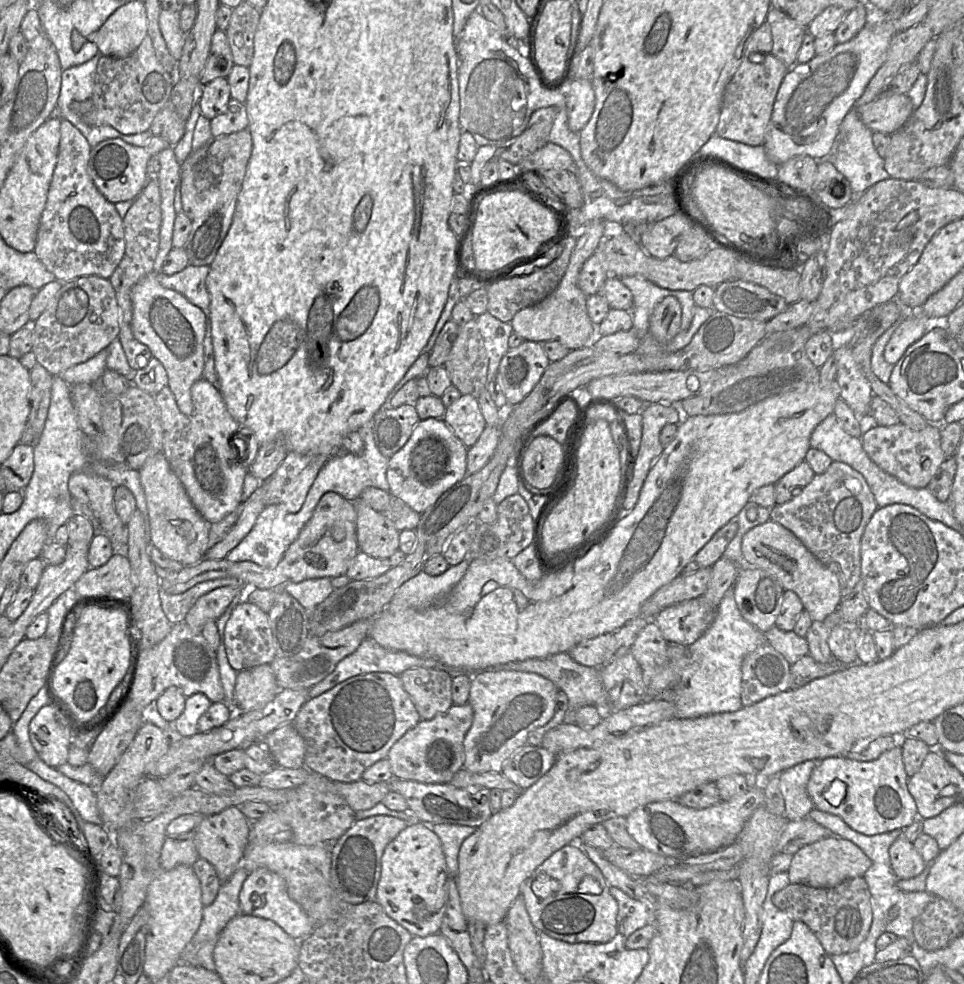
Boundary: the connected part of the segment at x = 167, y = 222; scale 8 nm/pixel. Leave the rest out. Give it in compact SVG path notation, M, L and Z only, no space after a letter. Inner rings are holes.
M173 147L165 148L155 155L161 164L161 169L157 174L157 181L161 195L162 222L154 272L161 273L164 260L173 248L172 236L177 214L174 207L174 198L180 184L181 165L177 162Z

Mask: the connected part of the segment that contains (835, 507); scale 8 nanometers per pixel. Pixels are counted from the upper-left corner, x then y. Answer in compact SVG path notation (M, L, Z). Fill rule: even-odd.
M832 461L829 468L822 474L815 474L812 481L798 495L784 504L776 504L772 507L770 520L790 530L822 564L836 575L843 599L852 592L861 579L861 538L877 509L874 495L863 475L846 463Z

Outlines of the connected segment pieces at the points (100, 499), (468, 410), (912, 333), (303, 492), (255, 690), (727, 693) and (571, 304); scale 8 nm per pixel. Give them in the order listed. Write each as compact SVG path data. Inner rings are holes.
M74 473L68 481L68 488L71 496L87 505L97 517L115 553L126 555L128 528L115 510L116 486L98 475Z
M461 395L446 408L442 419L467 448L477 442L487 426L477 399L471 395Z
M914 310L913 316L907 319L901 319L898 328L884 348L884 359L892 365L897 363L906 349L926 333L936 327L946 328L947 317L945 318L930 318L918 310Z
M289 452L274 474L261 483L265 506L283 504L288 512L299 512L316 476L330 458Z
M269 664L237 671L235 699L243 712L262 708L281 690Z
M730 587L717 606L714 621L702 636L688 647L670 644L668 661L679 669L677 682L648 699L661 699L672 703L675 706L673 718L678 719L738 711L743 707L741 702L743 659L766 642L780 652L791 665L801 657L809 655L806 638L798 636L793 630L782 631L774 625L763 633L748 623L742 617L735 602L733 587Z
M594 221L580 231L568 267L558 287L541 302L517 312L510 322L513 332L533 342L558 341L570 350L589 344L596 335L596 325L589 318L587 297L578 286L578 276L585 261L597 250L609 234L610 224Z

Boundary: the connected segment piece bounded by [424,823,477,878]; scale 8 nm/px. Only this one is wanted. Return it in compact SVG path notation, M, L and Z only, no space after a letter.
M424 824L439 837L449 876L455 878L458 872L458 854L462 842L477 828L455 824Z

